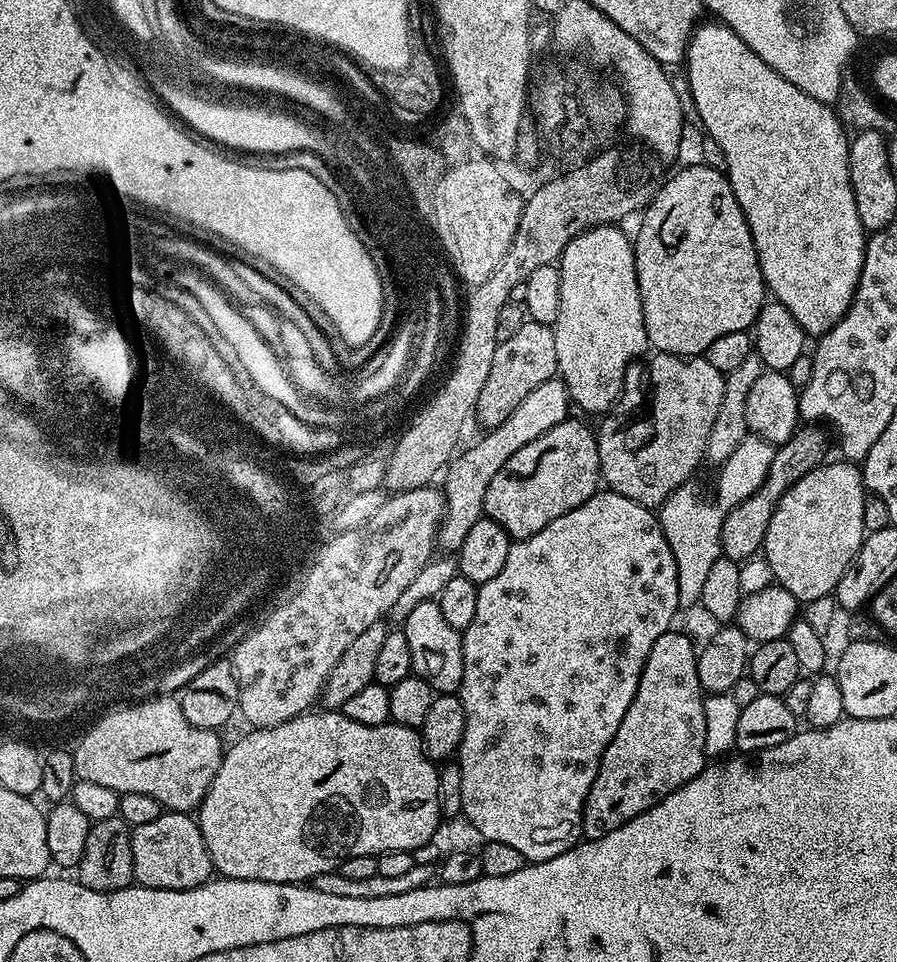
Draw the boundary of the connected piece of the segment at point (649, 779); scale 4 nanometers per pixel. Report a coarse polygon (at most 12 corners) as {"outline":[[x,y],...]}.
{"outline":[[669,630],[584,803],[597,840],[706,766],[697,645]]}

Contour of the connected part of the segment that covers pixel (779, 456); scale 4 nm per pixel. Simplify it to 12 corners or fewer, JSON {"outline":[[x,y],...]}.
{"outline":[[808,422],[776,448],[754,494],[724,513],[723,555],[764,546],[776,503],[825,463],[830,436]]}

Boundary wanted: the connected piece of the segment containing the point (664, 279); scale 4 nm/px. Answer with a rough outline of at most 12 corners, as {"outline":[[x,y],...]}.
{"outline":[[727,175],[657,187],[634,235],[648,343],[703,356],[766,302]]}

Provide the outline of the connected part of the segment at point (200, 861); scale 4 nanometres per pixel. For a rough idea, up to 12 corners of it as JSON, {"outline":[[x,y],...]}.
{"outline":[[161,811],[131,829],[141,888],[213,879],[199,823]]}

